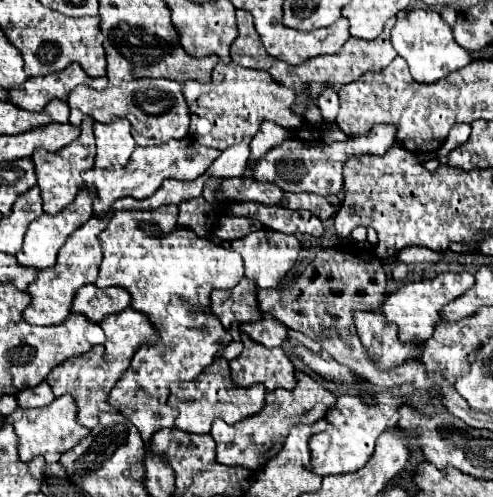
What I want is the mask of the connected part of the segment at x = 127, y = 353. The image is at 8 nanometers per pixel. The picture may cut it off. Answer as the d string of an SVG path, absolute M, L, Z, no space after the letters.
M125 308L119 314L105 316L99 322L99 326L103 328L103 332L107 336L107 340L101 348L95 346L89 352L85 352L83 356L77 356L75 360L71 358L67 364L57 366L51 372L51 376L47 376L47 384L51 386L51 390L57 398L63 394L73 396L75 406L77 406L77 420L85 428L93 428L97 424L101 412L115 412L113 408L109 408L109 402L107 402L107 396L109 396L111 388L115 386L115 380L119 380L123 370L127 370L127 364L131 362L135 348L139 348L145 342L153 344L155 336L157 336L155 328L149 324L145 314L135 312L133 308Z

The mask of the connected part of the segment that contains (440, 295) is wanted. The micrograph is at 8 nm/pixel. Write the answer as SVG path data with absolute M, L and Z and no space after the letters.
M445 272L435 276L433 280L419 280L419 282L409 282L405 286L399 286L395 292L387 294L387 300L381 308L381 314L385 316L387 324L395 324L399 328L399 340L401 342L409 342L413 338L417 338L417 346L423 348L425 340L433 334L435 324L437 324L437 316L441 312L441 308L445 304L449 304L451 300L459 298L465 290L469 290L473 286L473 276L469 272L461 272L461 274L453 274L453 272Z

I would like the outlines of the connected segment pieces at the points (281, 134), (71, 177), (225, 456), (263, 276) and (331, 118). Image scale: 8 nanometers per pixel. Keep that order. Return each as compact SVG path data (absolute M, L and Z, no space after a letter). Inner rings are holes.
M263 122L259 126L259 132L255 134L255 138L251 140L251 160L257 160L271 148L279 146L287 136L291 136L291 132L287 128L281 128L275 122Z
M85 116L83 118L83 124L81 124L81 136L65 146L65 156L63 156L63 150L59 152L43 152L43 150L35 150L31 160L33 160L33 166L35 166L35 176L37 176L37 186L41 190L41 198L43 198L43 212L45 214L57 214L61 212L63 208L67 208L67 204L71 204L71 200L75 200L77 192L79 192L79 184L83 184L83 176L81 172L87 170L93 160L91 160L91 152L95 150L95 136L93 136L93 120L91 116ZM69 150L69 152L67 152ZM73 150L79 154L79 156L73 156Z
M297 372L297 386L293 390L279 388L275 392L269 392L265 396L265 406L261 408L261 412L247 416L233 426L225 424L223 420L215 420L209 434L215 440L215 446L217 446L215 452L217 452L219 464L261 470L263 464L267 464L267 460L281 450L283 440L287 438L287 432L291 426L313 424L321 420L333 404L335 404L335 396L327 392L321 386L321 382L315 382L311 376Z
M263 228L259 232L251 232L239 240L223 242L227 250L235 250L243 256L245 262L245 276L253 280L259 288L277 288L283 276L293 268L297 254L299 254L299 238L293 234L281 234L271 228Z
M327 88L319 96L319 108L321 108L321 114L323 114L323 118L327 122L335 122L335 116L339 112L339 98L337 98L337 94L331 88Z

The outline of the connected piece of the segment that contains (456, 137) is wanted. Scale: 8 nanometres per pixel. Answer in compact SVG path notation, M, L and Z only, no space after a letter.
M455 124L455 128L451 128L443 146L437 150L437 156L447 156L447 152L451 152L451 148L457 148L459 144L467 142L469 134L471 134L471 124Z

